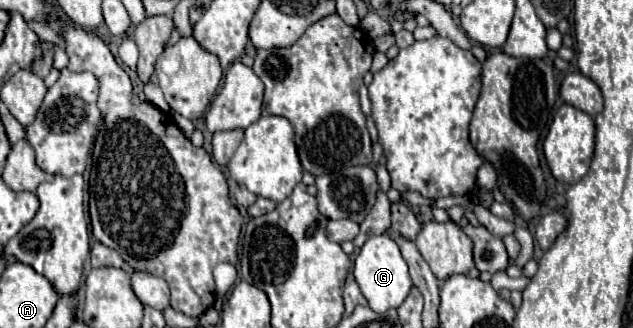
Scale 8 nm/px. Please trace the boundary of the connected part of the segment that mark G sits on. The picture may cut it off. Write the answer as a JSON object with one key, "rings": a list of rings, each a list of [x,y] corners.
{"rings":[[[380,234],[380,236],[370,236],[364,246],[360,248],[356,260],[354,260],[354,278],[364,294],[364,298],[368,300],[370,308],[374,312],[388,312],[390,308],[398,308],[404,298],[410,292],[412,280],[408,274],[408,264],[402,258],[396,242],[388,236],[388,234]]]}

